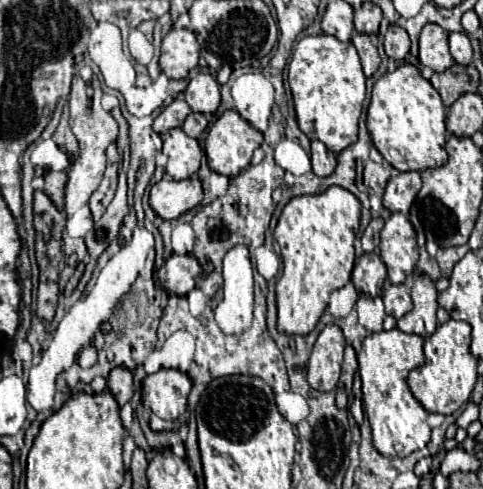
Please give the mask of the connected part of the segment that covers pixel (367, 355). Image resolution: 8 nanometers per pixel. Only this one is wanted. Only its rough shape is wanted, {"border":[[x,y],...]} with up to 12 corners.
{"border":[[372,333],[358,353],[372,443],[406,457],[430,441],[406,377],[424,337]]}

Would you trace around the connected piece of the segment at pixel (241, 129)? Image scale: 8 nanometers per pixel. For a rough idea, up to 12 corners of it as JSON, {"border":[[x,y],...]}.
{"border":[[236,111],[210,127],[208,167],[236,177],[262,135]]}

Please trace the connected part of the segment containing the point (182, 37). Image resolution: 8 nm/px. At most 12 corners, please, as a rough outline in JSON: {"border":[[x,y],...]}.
{"border":[[172,29],[160,47],[160,69],[184,79],[198,65],[190,29]]}

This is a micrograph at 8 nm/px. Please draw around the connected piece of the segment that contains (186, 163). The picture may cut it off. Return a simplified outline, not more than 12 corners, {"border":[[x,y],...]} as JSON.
{"border":[[182,129],[162,135],[166,173],[188,179],[200,167],[202,149]]}

